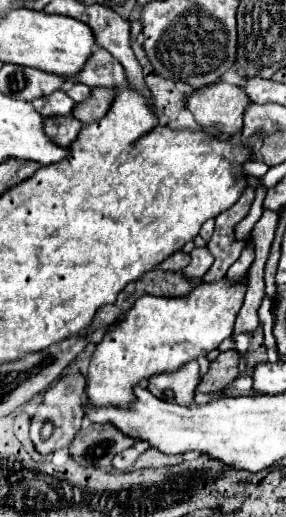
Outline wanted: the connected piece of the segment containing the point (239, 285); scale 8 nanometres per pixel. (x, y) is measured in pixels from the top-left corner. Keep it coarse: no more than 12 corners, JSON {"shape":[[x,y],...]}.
{"shape":[[248,274],[138,298],[94,350],[88,400],[132,388],[232,336]]}

